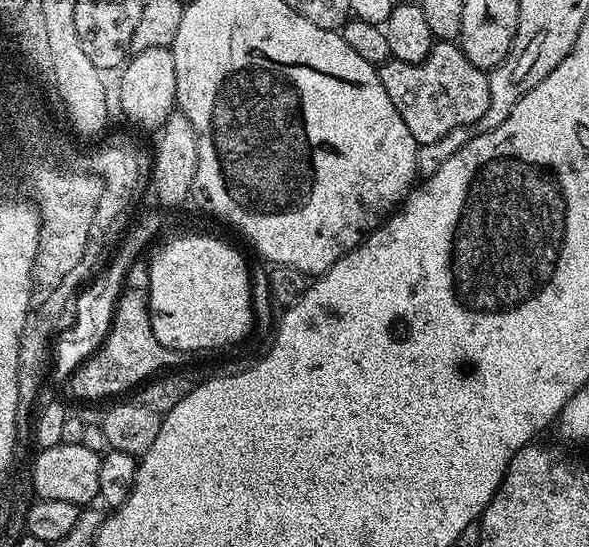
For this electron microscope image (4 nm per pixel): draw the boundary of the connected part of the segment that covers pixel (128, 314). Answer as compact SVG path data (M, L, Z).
M125 287L118 297L113 324L105 342L78 367L77 378L68 378L67 385L77 399L105 399L108 395L121 397L124 391L132 392L158 373L176 368L173 366L177 359L178 352L159 345L159 337L155 337L155 329L151 329L149 292Z

